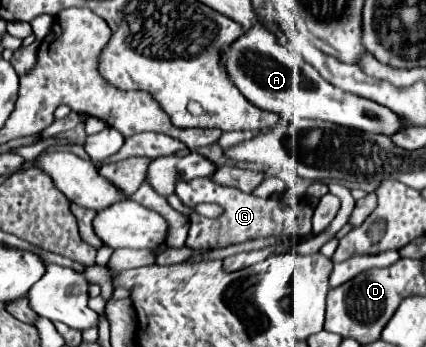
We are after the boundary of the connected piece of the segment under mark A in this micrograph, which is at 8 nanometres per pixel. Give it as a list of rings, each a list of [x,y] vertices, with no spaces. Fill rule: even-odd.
[[[261,23],[245,29],[237,41],[225,47],[221,53],[221,67],[229,79],[233,79],[233,85],[245,95],[245,99],[249,99],[249,103],[263,111],[277,113],[285,121],[305,117],[333,121],[343,127],[383,135],[393,135],[401,129],[401,121],[391,109],[329,85],[329,81],[325,81],[309,63],[281,47],[275,35],[269,33]]]

